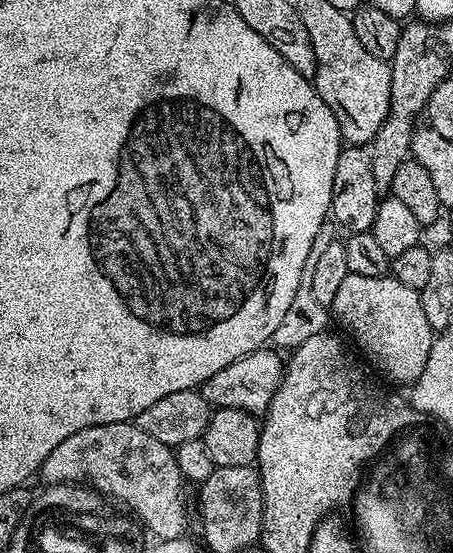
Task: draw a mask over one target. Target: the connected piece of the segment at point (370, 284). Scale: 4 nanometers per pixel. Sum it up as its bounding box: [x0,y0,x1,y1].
[335,273,434,387]

